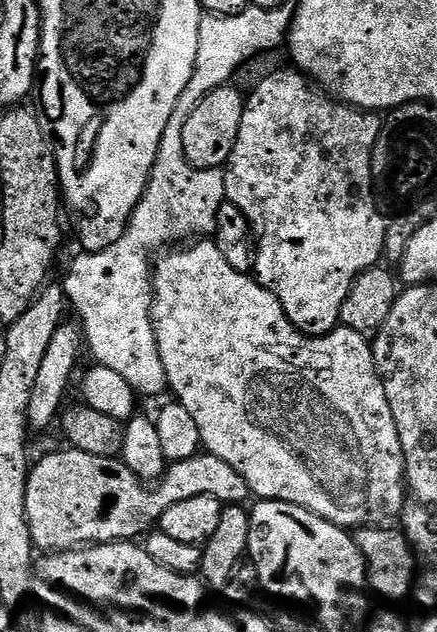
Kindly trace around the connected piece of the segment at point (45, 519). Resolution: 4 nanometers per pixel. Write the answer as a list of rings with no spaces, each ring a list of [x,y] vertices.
[[[74,448],[66,449],[57,450],[38,462],[36,459],[29,471],[25,489],[25,521],[29,524],[34,547],[41,552],[71,550],[82,544],[136,539],[136,534],[144,535],[152,531],[160,523],[163,512],[171,508],[171,504],[189,500],[191,496],[215,496],[215,500],[223,504],[241,504],[246,501],[244,498],[250,497],[247,480],[243,480],[243,476],[235,472],[227,460],[219,460],[219,456],[208,452],[198,452],[189,459],[170,461],[165,467],[165,473],[155,484],[148,486],[135,472],[131,472],[131,468],[127,468],[120,457],[108,458]]]

